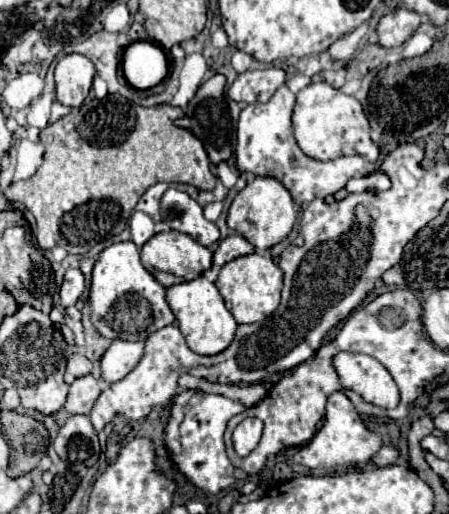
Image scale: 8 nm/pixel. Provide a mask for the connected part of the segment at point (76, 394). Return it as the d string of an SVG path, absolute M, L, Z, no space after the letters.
M85 375L71 383L65 411L67 413L83 413L87 415L93 409L93 403L97 401L101 393L101 385L95 381L93 375Z

